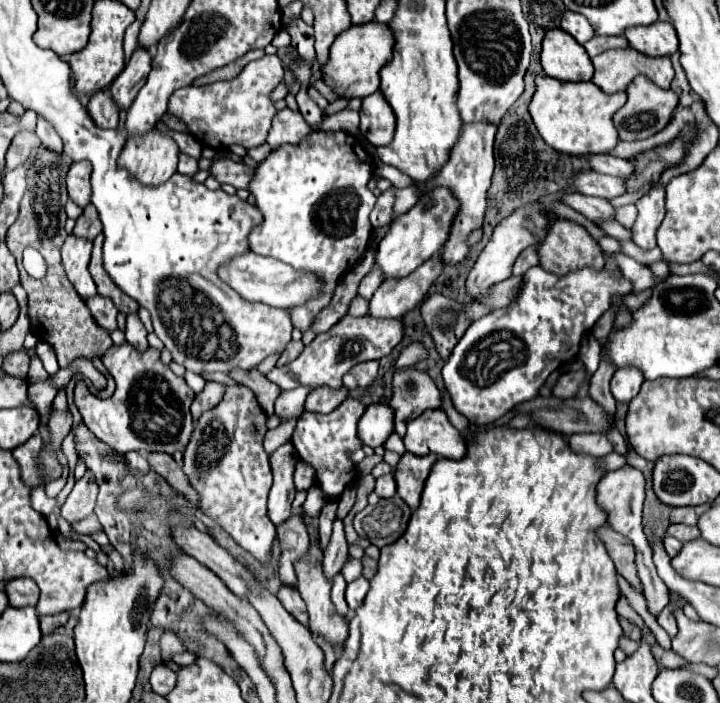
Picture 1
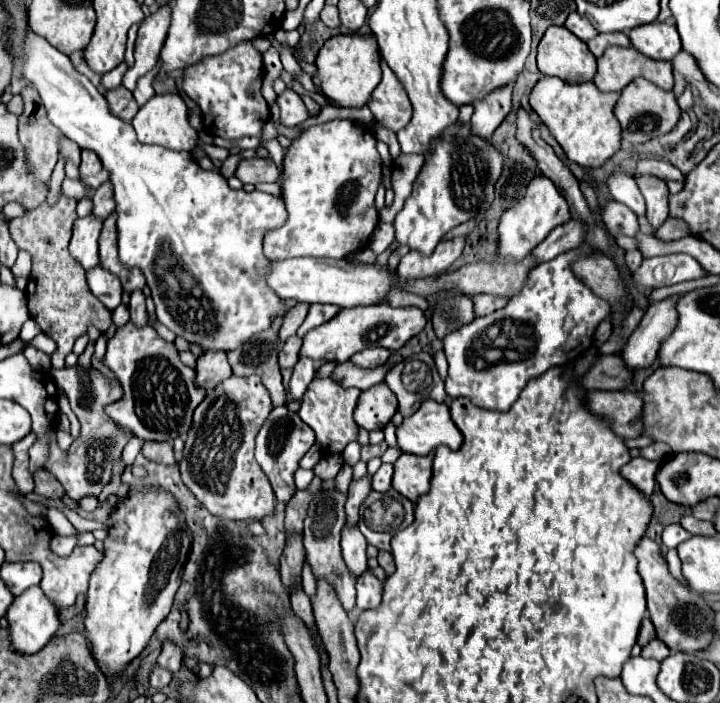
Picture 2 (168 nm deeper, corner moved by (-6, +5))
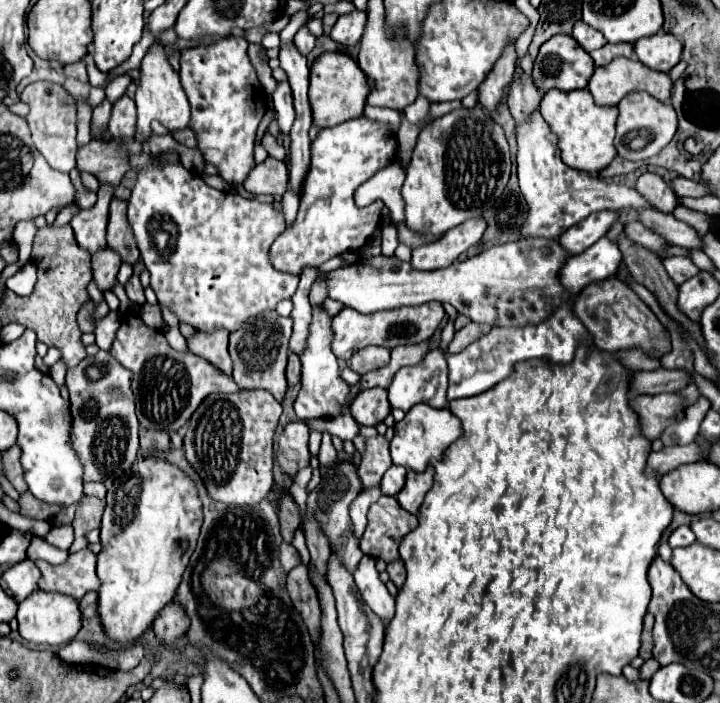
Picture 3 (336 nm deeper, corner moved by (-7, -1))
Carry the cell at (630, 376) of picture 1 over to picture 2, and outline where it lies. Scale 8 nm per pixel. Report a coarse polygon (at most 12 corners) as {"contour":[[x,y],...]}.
{"contour":[[681,293],[649,305],[621,353],[629,369],[649,367],[675,329]]}

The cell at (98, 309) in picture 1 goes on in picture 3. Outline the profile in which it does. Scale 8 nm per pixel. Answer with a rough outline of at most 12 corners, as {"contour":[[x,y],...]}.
{"contour":[[114,251],[92,257],[92,277],[102,293],[112,291],[120,269]]}

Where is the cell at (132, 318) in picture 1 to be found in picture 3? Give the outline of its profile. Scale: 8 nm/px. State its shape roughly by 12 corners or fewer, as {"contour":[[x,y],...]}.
{"contour":[[138,275],[126,285],[126,295],[136,305],[144,305],[144,289]]}

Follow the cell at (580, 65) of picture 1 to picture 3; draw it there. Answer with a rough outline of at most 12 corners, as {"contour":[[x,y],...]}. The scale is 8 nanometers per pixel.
{"contour":[[570,37],[548,39],[534,61],[538,89],[584,89],[592,57]]}

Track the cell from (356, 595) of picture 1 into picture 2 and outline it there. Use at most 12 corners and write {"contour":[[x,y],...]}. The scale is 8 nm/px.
{"contour":[[371,571],[357,579],[357,607],[375,609],[383,601],[383,581]]}

